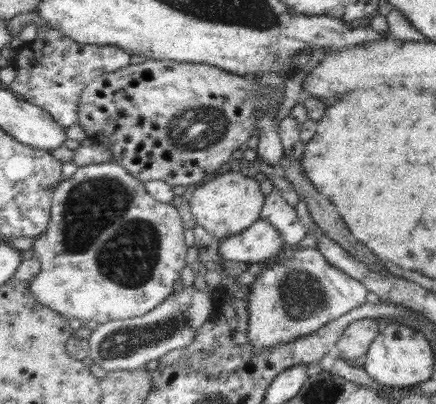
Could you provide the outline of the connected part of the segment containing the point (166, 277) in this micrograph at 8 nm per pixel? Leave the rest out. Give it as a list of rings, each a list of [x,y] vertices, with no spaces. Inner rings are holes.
[[[104,162],[101,164],[88,164],[78,167],[76,172],[65,179],[62,185],[55,187],[54,200],[52,203],[52,214],[47,232],[39,235],[32,245],[34,259],[41,263],[41,272],[37,277],[30,280],[30,292],[34,294],[37,302],[52,308],[55,312],[62,314],[67,320],[78,318],[83,323],[95,320],[98,325],[106,324],[111,320],[123,320],[135,318],[150,313],[154,308],[162,305],[175,290],[175,282],[181,278],[181,270],[187,264],[187,246],[185,245],[185,226],[181,220],[181,214],[177,210],[177,203],[160,202],[146,190],[146,183],[141,182],[130,171],[116,163]]]

